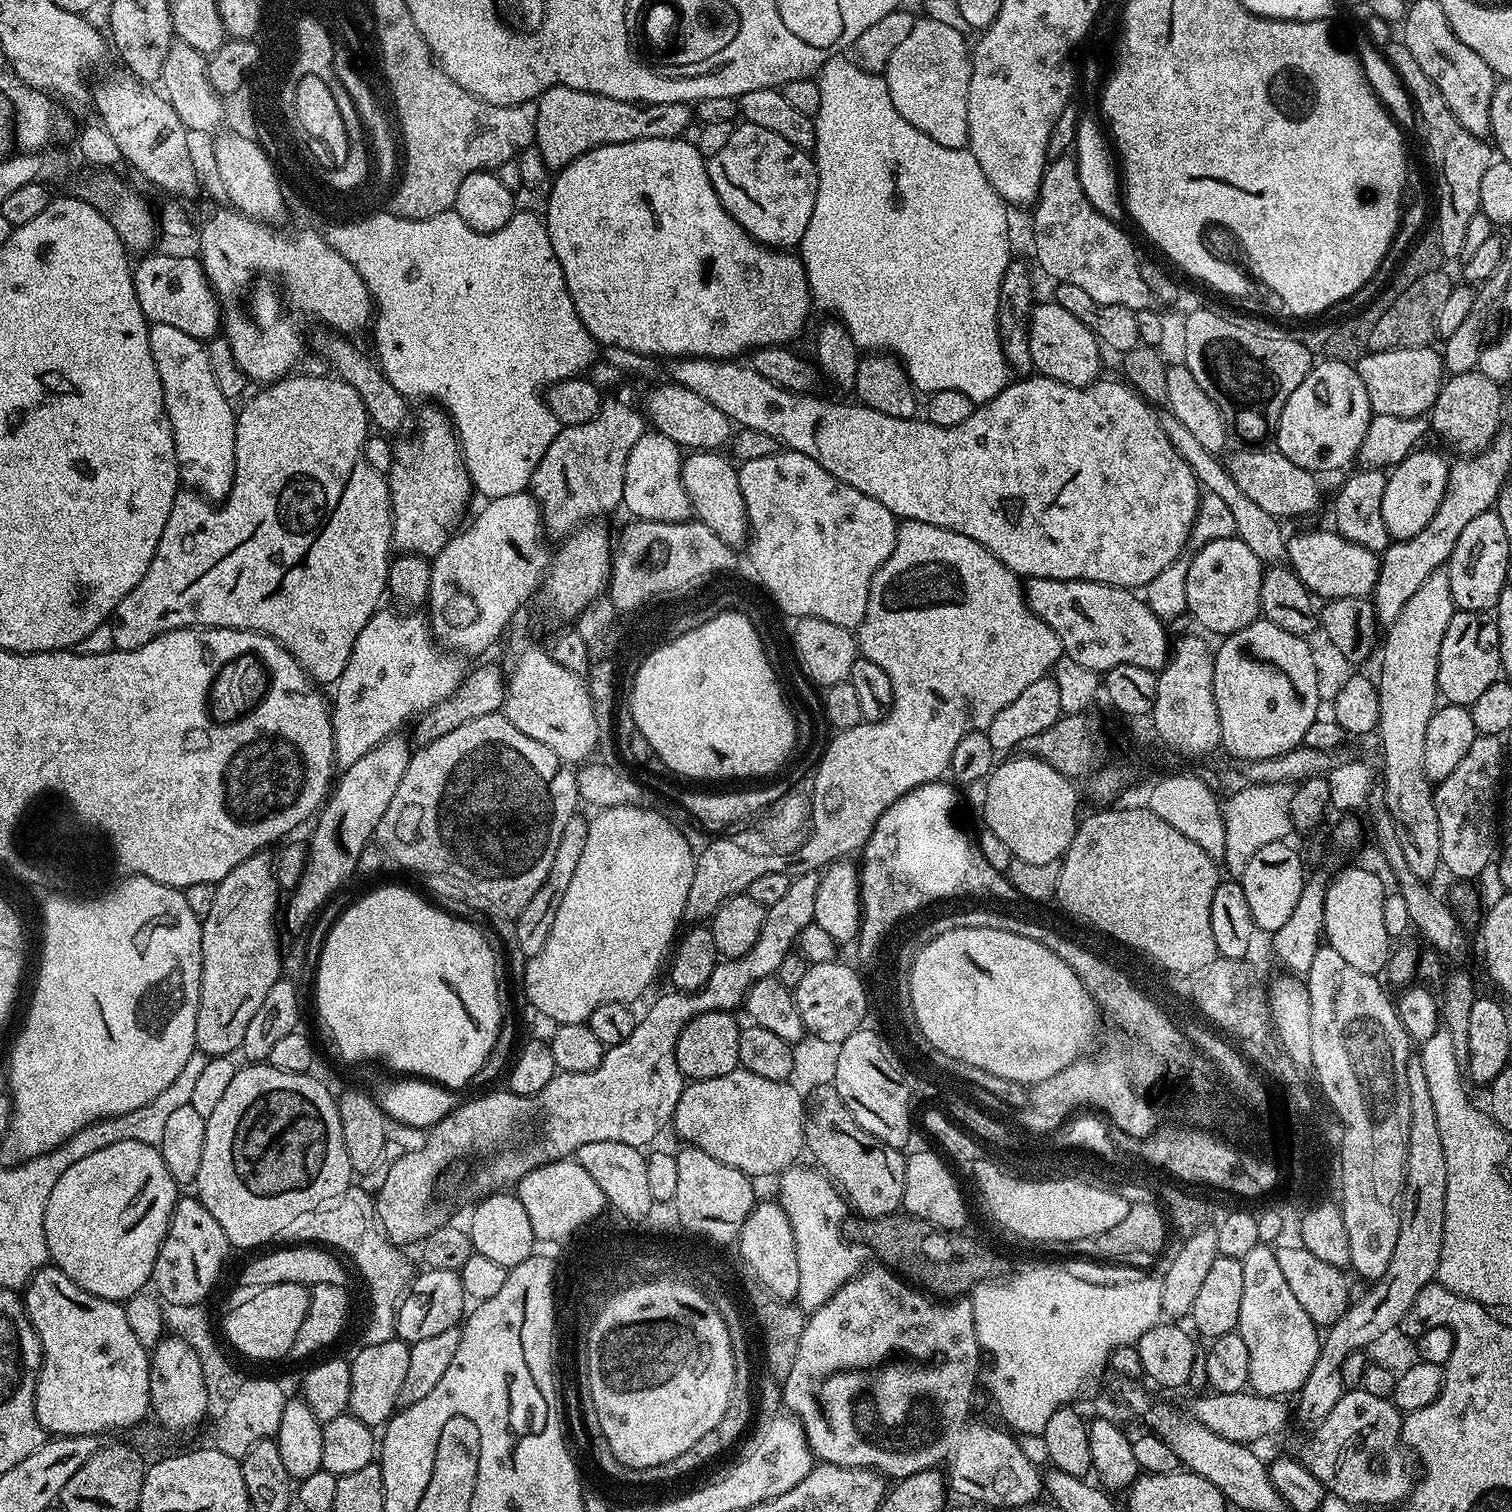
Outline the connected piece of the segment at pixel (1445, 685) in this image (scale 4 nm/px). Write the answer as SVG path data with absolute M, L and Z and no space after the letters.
M1457 612L1446 626L1446 635L1442 638L1442 650L1438 654L1438 692L1447 703L1470 706L1482 693L1501 679L1502 669L1499 660L1498 622L1492 612Z

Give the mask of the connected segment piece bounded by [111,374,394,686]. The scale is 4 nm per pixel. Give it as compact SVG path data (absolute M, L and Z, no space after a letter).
M289 374L283 380L275 380L274 383L261 387L259 389L260 393L244 409L239 409L236 418L236 473L234 474L234 482L232 483L232 489L227 500L223 501L219 506L213 506L195 490L181 490L176 493L174 502L170 506L170 518L166 518L166 530L162 530L162 538L158 542L156 557L150 562L150 566L146 570L142 582L138 582L138 586L134 586L134 590L130 590L130 594L126 594L126 598L122 598L122 602L118 602L118 606L116 607L111 625L114 630L114 642L119 651L134 650L138 646L142 646L146 642L158 638L163 632L178 630L179 628L241 628L242 630L250 630L251 632L261 632L264 636L273 636L286 651L295 656L297 662L304 667L304 671L312 677L317 685L335 685L336 679L342 674L342 670L346 670L346 662L350 662L350 654L354 650L354 642L358 638L358 634L362 634L362 626L366 626L366 622L370 622L372 615L381 607L382 601L380 599L386 596L388 565L390 557L394 552L391 542L392 503L390 502L390 490L388 489L385 473L379 472L374 466L370 466L370 462L364 453L364 443L367 442L370 435L370 421L368 411L358 394L358 390L354 390L354 386L350 386L345 380L339 379L332 374L327 374L328 376L296 375Z

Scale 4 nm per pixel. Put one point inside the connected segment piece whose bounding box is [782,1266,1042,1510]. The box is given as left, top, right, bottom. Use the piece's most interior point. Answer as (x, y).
(882, 1380)

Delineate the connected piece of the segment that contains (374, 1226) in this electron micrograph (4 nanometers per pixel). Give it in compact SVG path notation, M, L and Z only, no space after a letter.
M350 1186L342 1194L334 1194L334 1198L318 1202L314 1210L298 1214L298 1218L294 1218L294 1222L289 1222L286 1226L283 1239L327 1246L347 1257L350 1264L352 1259L351 1267L360 1271L360 1276L368 1287L368 1304L372 1307L372 1317L365 1322L359 1343L378 1346L378 1342L390 1342L396 1336L396 1309L414 1279L414 1271L412 1272L411 1262L400 1253L403 1251L389 1242L387 1234L381 1228L373 1193L363 1192L356 1187Z

